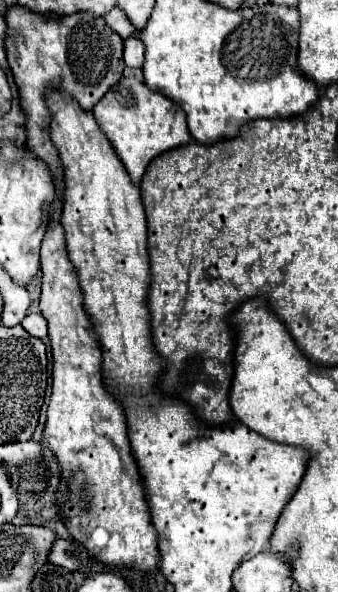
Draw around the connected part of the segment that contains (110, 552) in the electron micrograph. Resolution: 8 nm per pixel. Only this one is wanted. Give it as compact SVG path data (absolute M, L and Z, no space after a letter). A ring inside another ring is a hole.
M54 202L52 210L52 222L48 226L48 234L42 242L40 262L42 262L42 296L40 296L40 312L48 322L48 338L52 346L52 398L48 406L48 420L44 428L44 442L50 446L50 450L56 454L60 468L62 468L62 480L66 484L66 490L60 492L58 508L64 518L66 528L70 530L70 536L84 544L86 550L102 560L104 564L114 566L134 566L144 572L158 570L158 542L156 532L150 524L150 510L144 498L144 484L142 476L138 472L136 460L130 450L128 434L126 434L126 416L118 400L106 390L102 380L102 350L98 346L96 332L90 324L90 316L82 308L82 292L78 284L76 270L72 262L68 260L66 244L64 244L64 228L60 226L60 212L62 202ZM94 530L104 530L108 534L106 542L94 542L92 534Z

